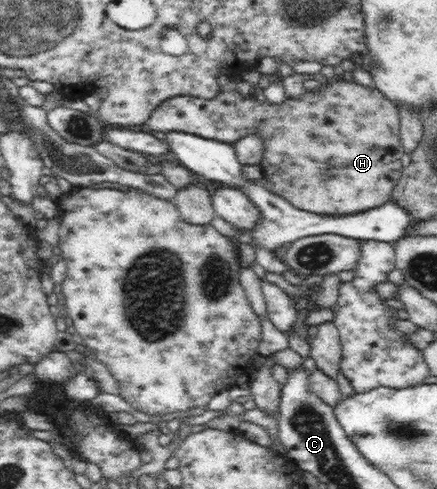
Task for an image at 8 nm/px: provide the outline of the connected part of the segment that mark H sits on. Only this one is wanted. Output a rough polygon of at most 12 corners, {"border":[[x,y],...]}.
{"border":[[345,79],[261,103],[164,100],[150,130],[259,135],[262,186],[300,211],[384,205],[400,114]]}

